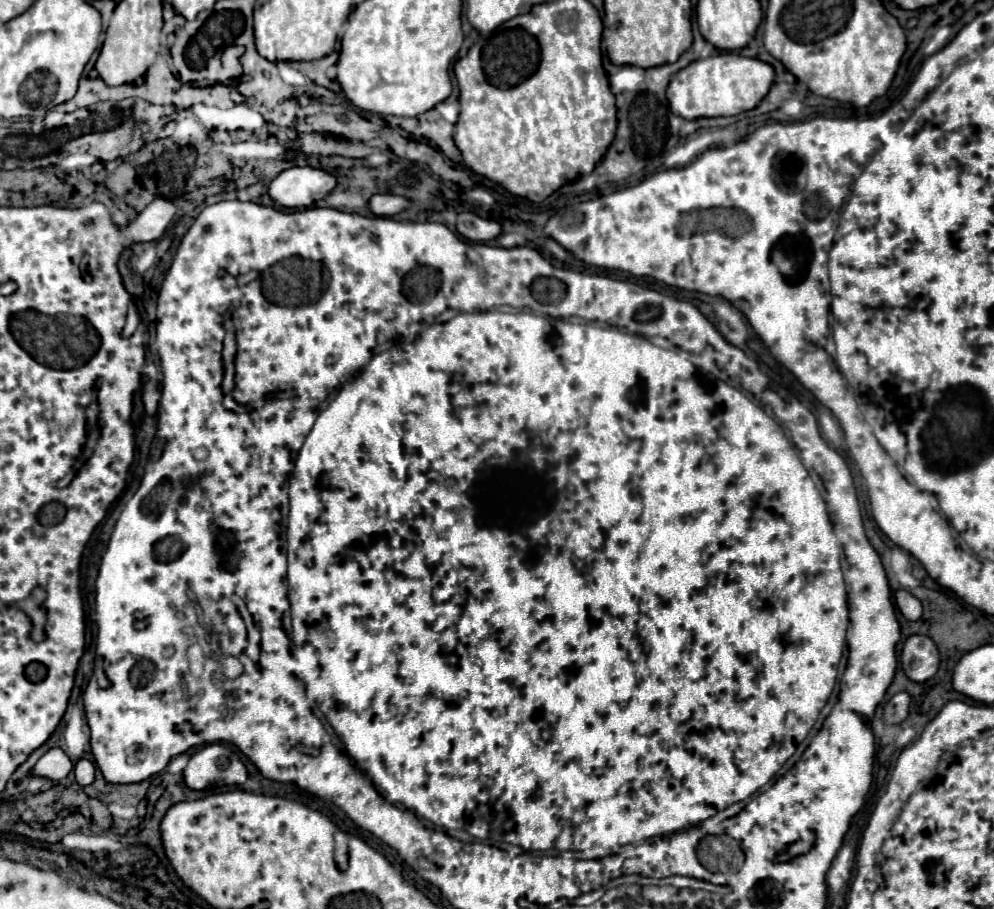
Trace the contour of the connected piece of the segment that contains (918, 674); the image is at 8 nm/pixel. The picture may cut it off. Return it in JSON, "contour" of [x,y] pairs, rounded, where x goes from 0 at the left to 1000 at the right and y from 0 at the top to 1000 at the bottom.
{"contour":[[[918,699],[907,712],[907,736],[918,749],[934,749],[946,734],[946,716],[936,701]]]}

